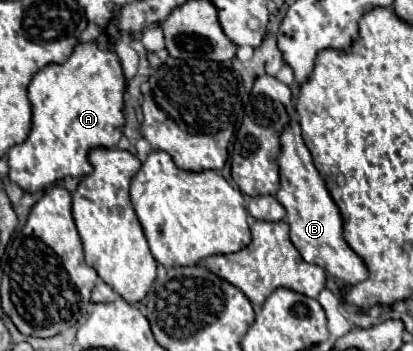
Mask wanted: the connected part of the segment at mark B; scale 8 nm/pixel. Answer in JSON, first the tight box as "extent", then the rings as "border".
{"extent":[277,119,369,285],"border":[[[293,119],[281,135],[281,155],[277,163],[281,169],[281,189],[277,193],[277,199],[287,209],[291,241],[299,249],[301,257],[307,263],[323,267],[339,285],[355,285],[359,281],[365,281],[369,271],[363,259],[343,239],[343,221],[339,207],[331,199],[323,177],[313,165],[311,153],[301,139],[301,129],[297,119]]]}

